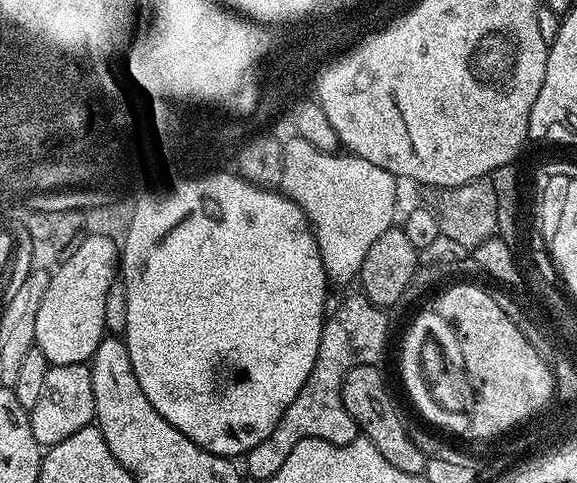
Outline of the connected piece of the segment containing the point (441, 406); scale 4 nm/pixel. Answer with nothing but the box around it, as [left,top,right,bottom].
[401,310,473,433]

